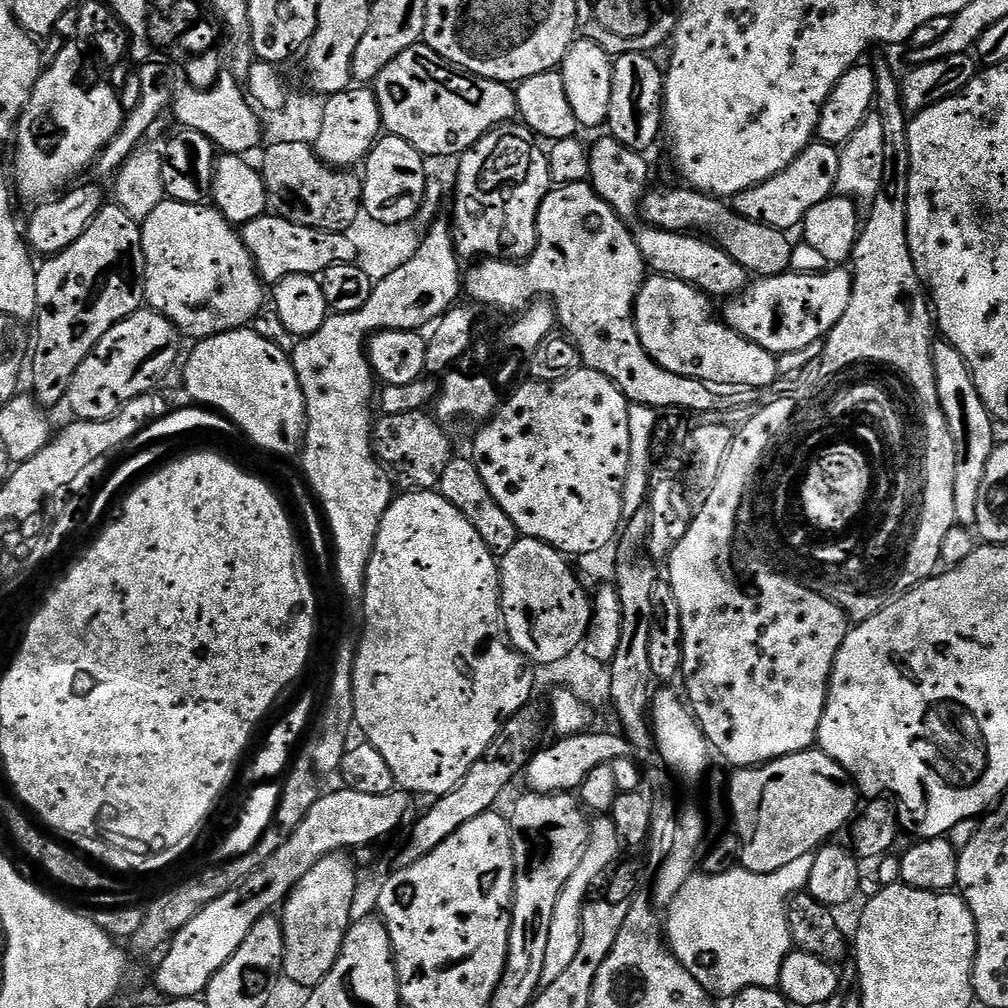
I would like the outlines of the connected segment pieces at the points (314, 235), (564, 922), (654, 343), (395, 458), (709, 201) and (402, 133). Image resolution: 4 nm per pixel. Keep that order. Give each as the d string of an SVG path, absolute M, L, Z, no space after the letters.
M265 214L254 218L248 224L243 225L239 233L248 247L252 261L256 263L256 273L268 286L275 286L282 278L294 274L316 276L335 264L357 263L354 245L347 234L323 232L306 226L298 226L275 214Z
M596 818L591 821L589 842L586 843L582 862L575 868L566 886L562 886L562 894L558 894L558 906L554 906L554 918L550 922L550 939L546 945L546 966L542 966L541 985L552 984L554 978L558 978L558 974L562 974L562 970L566 970L570 962L574 962L574 954L580 949L580 910L586 904L584 895L593 887L590 882L593 873L603 873L607 864L613 863L612 847L616 842L618 843L618 835L611 819Z
M649 275L640 287L640 293L636 295L634 313L638 338L646 354L650 354L650 358L654 358L658 366L682 378L701 380L713 386L723 386L728 390L757 390L756 388L770 387L776 376L781 375L776 353L762 350L762 346L738 334L730 325L724 323L717 313L716 316L712 313L711 303L713 304L713 301L692 284L682 282L673 276Z
M427 411L381 415L372 429L372 447L376 450L376 459L397 477L400 475L402 479L409 480L413 489L435 489L442 478L442 470L446 470L448 463L454 459L452 440L444 433L443 427L445 425Z
M691 186L683 187L674 189L653 187L645 192L642 205L643 223L661 228L664 232L703 234L711 238L723 252L730 254L730 258L734 258L738 266L742 266L756 278L780 276L792 268L794 240L788 237L791 235L785 229L740 216L731 203L725 202L719 196L697 192Z
M423 42L398 54L398 58L378 74L374 91L383 131L409 140L425 158L459 157L491 128L507 124L517 115L516 94L509 85L475 76L460 65L444 60Z

